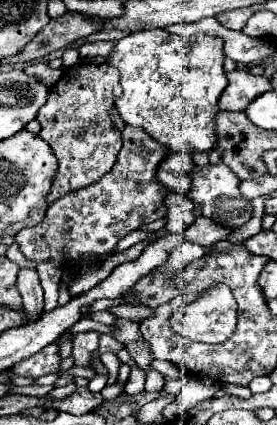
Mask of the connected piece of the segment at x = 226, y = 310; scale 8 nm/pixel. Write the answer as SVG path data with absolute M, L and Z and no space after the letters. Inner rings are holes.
M215 284L207 290L203 290L191 304L177 308L169 316L169 326L175 334L181 334L193 342L205 342L205 344L221 344L225 342L237 324L237 304L235 298L225 284Z

